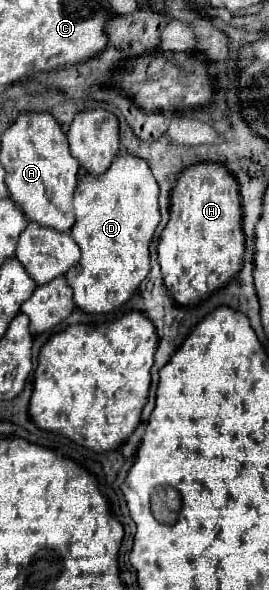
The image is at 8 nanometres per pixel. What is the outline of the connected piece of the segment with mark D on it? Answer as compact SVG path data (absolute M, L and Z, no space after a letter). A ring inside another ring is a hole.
M120 153L102 177L80 177L74 193L76 223L70 229L82 251L80 263L66 273L74 289L74 303L84 313L112 313L120 309L150 273L150 243L160 223L158 183L146 161Z

